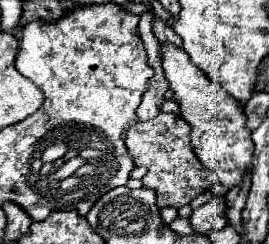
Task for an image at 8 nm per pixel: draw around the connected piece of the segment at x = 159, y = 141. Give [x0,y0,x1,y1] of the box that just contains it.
[127,112,217,208]

